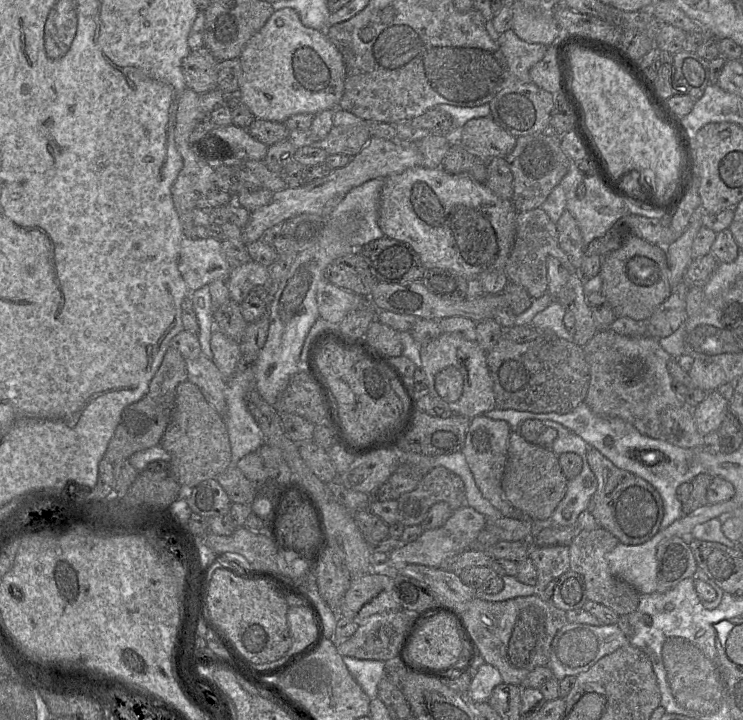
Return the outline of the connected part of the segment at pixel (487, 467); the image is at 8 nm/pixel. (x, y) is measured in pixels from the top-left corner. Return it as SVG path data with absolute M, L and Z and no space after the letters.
M483 415L476 416L470 421L461 452L465 456L475 483L482 495L504 517L518 520L531 520L528 515L515 508L505 499L502 490L502 479L508 458L508 444L511 431L510 425L504 420L494 420Z

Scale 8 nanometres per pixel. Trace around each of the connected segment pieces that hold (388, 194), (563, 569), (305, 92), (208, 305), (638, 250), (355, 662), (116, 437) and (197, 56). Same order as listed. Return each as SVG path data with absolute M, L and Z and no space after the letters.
M417 166L409 168L400 174L396 174L385 179L379 200L377 221L385 236L408 244L417 253L422 265L426 269L446 269L469 280L478 278L480 274L487 271L504 269L515 240L517 214L518 211L516 210L511 200L498 197L486 186L485 183L479 183L466 174L447 173L441 167L427 168L424 166Z
M530 545L528 556L537 571L536 588L544 590L554 579L570 570L569 546L537 547Z
M291 8L275 10L264 26L244 46L239 60L242 73L239 77L238 97L255 118L284 123L295 114L312 114L336 110L344 91L346 68L341 53L325 32L304 26L296 11Z
M205 285L192 292L190 294L190 298L199 323L199 332L197 337L201 345L201 350L209 360L213 360L210 339L212 332L216 328L212 315L212 302L209 286Z
M632 235L616 250L606 254L599 275L602 280L601 292L608 300L616 317L629 317L645 322L669 297L669 268L665 246L656 245Z
M342 656L347 669L370 699L378 697L378 685L386 663L382 660L357 659Z
M170 346L159 370L150 382L147 394L123 410L121 420L107 446L104 458L113 465L121 460L129 459L136 452L159 445L172 416L176 388L186 380L186 361L179 351Z
M205 47L191 52L182 60L182 72L188 89L197 94L217 90L218 61Z

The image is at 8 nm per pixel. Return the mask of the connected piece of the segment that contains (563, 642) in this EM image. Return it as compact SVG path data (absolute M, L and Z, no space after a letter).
M568 623L553 638L548 667L557 681L567 676L577 676L587 671L602 657L630 644L629 637L617 624L593 626L588 624Z

